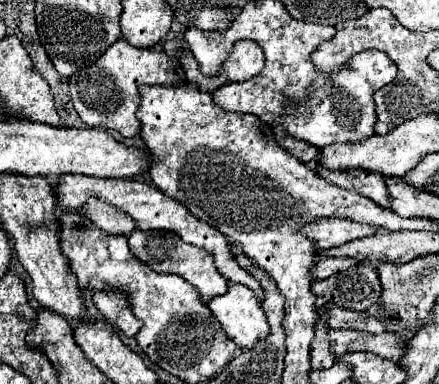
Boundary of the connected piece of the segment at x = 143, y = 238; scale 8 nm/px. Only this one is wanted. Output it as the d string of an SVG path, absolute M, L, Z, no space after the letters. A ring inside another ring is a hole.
M134 230L128 238L128 244L130 244L130 252L140 262L144 262L148 268L156 266L156 270L162 272L162 274L178 274L186 282L196 286L196 290L200 294L200 300L204 304L208 304L214 296L220 296L222 292L228 292L228 282L218 274L218 270L214 266L214 260L212 260L212 254L198 248L198 246L182 242L178 236L172 236L170 232L164 232L164 230L148 230L148 232ZM152 234L160 234L160 236L152 236Z

